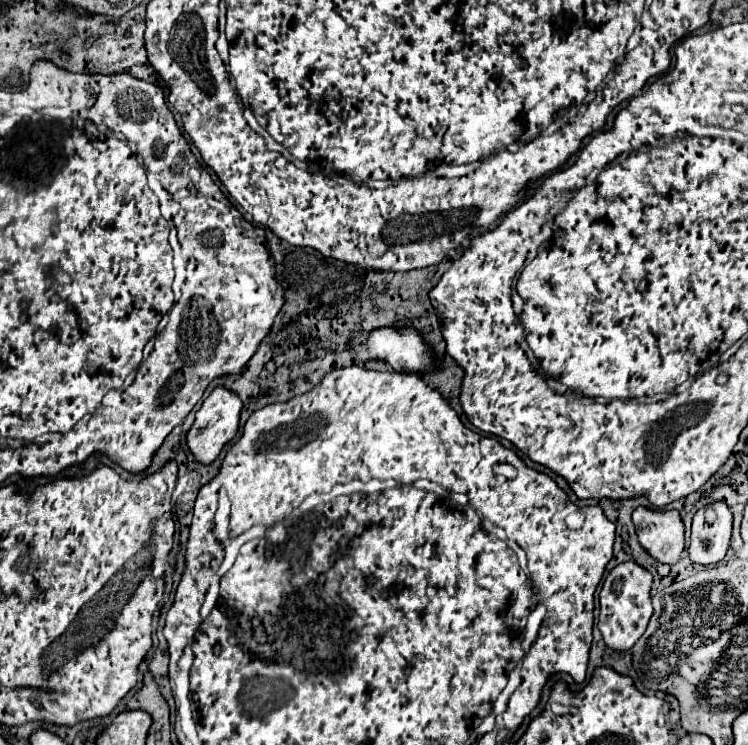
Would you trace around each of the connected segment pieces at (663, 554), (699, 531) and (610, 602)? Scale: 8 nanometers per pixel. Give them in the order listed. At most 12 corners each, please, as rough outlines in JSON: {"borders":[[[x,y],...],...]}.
{"borders":[[[636,507],[640,545],[660,563],[684,551],[676,509]],[[716,501],[696,511],[688,557],[724,559],[732,513]],[[616,565],[600,591],[598,627],[632,649],[654,613],[652,573]]]}

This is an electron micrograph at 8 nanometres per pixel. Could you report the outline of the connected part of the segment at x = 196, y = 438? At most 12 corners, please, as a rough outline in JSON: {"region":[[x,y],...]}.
{"region":[[218,385],[188,431],[200,463],[236,437],[240,397]]}

